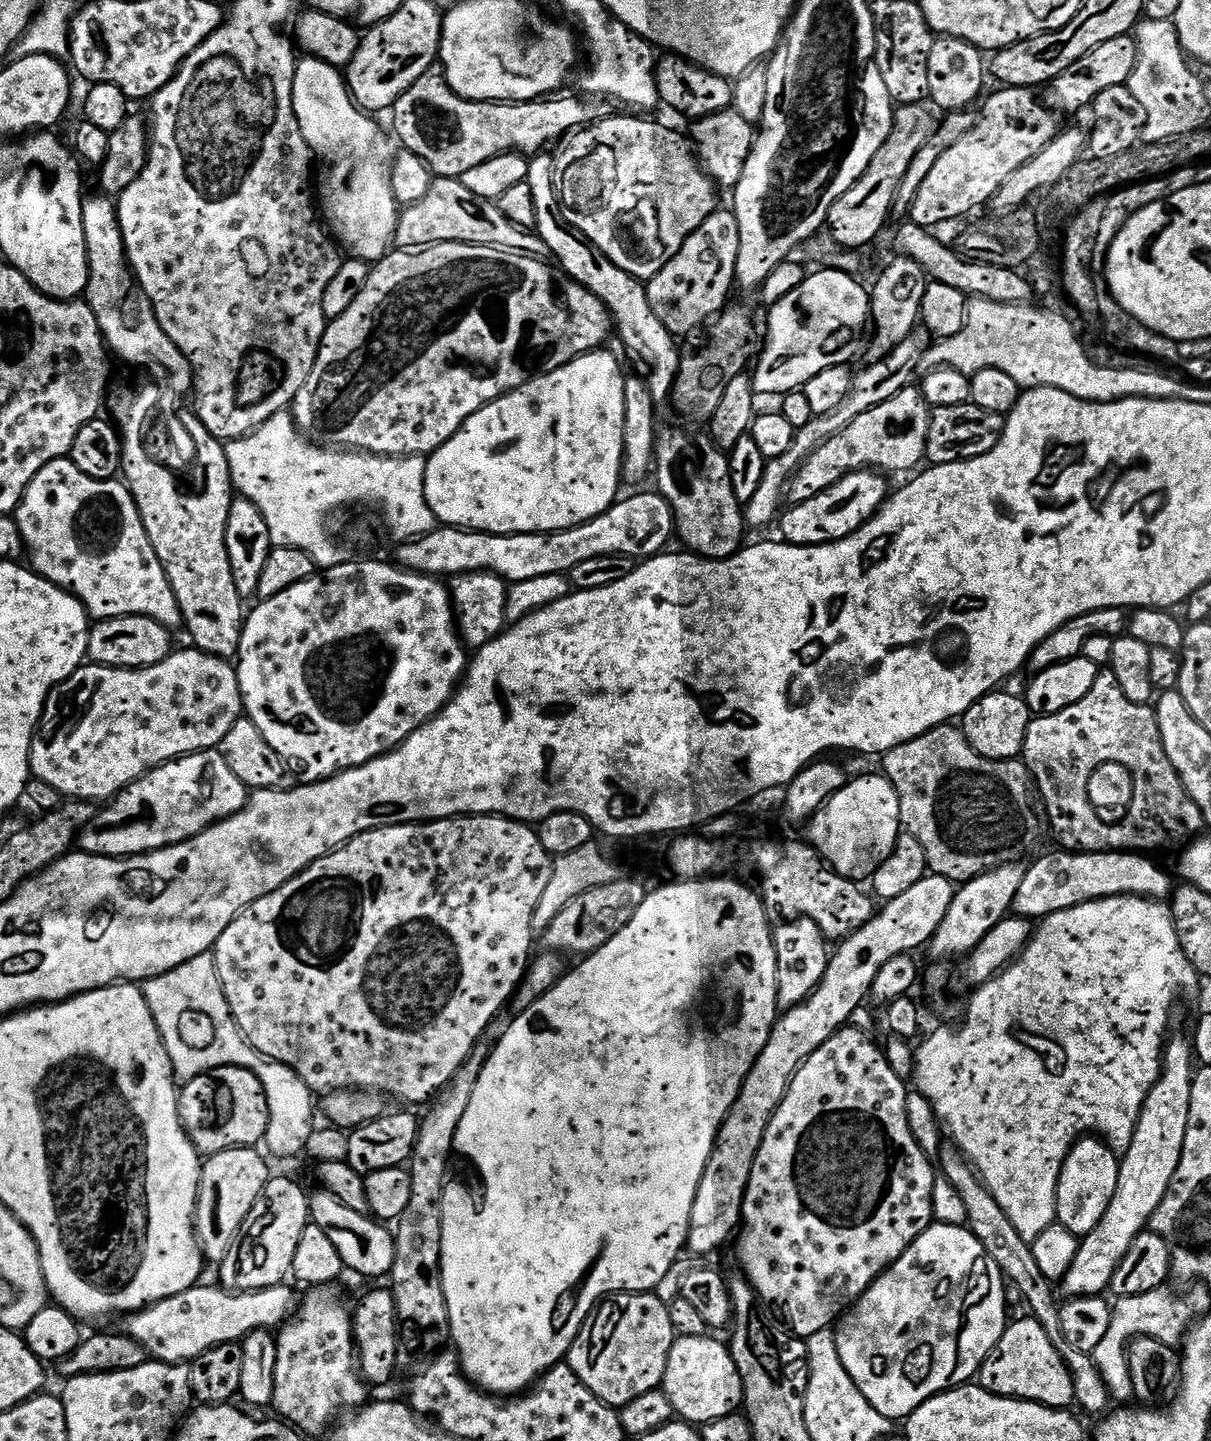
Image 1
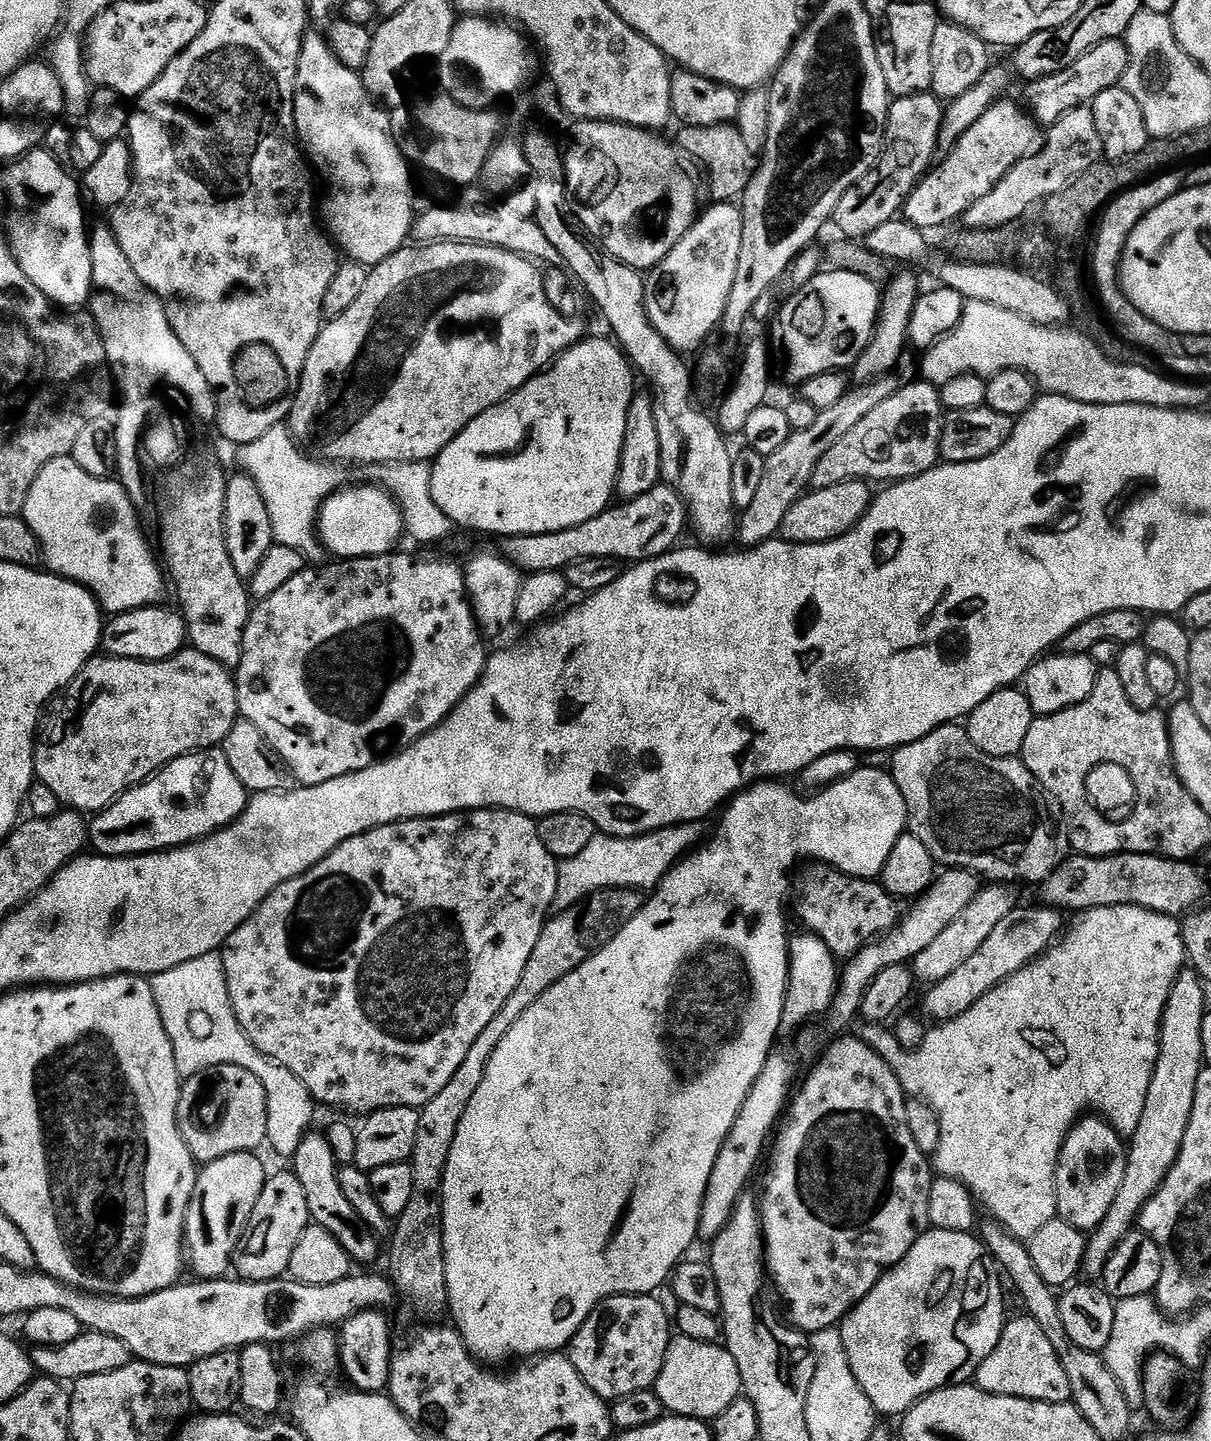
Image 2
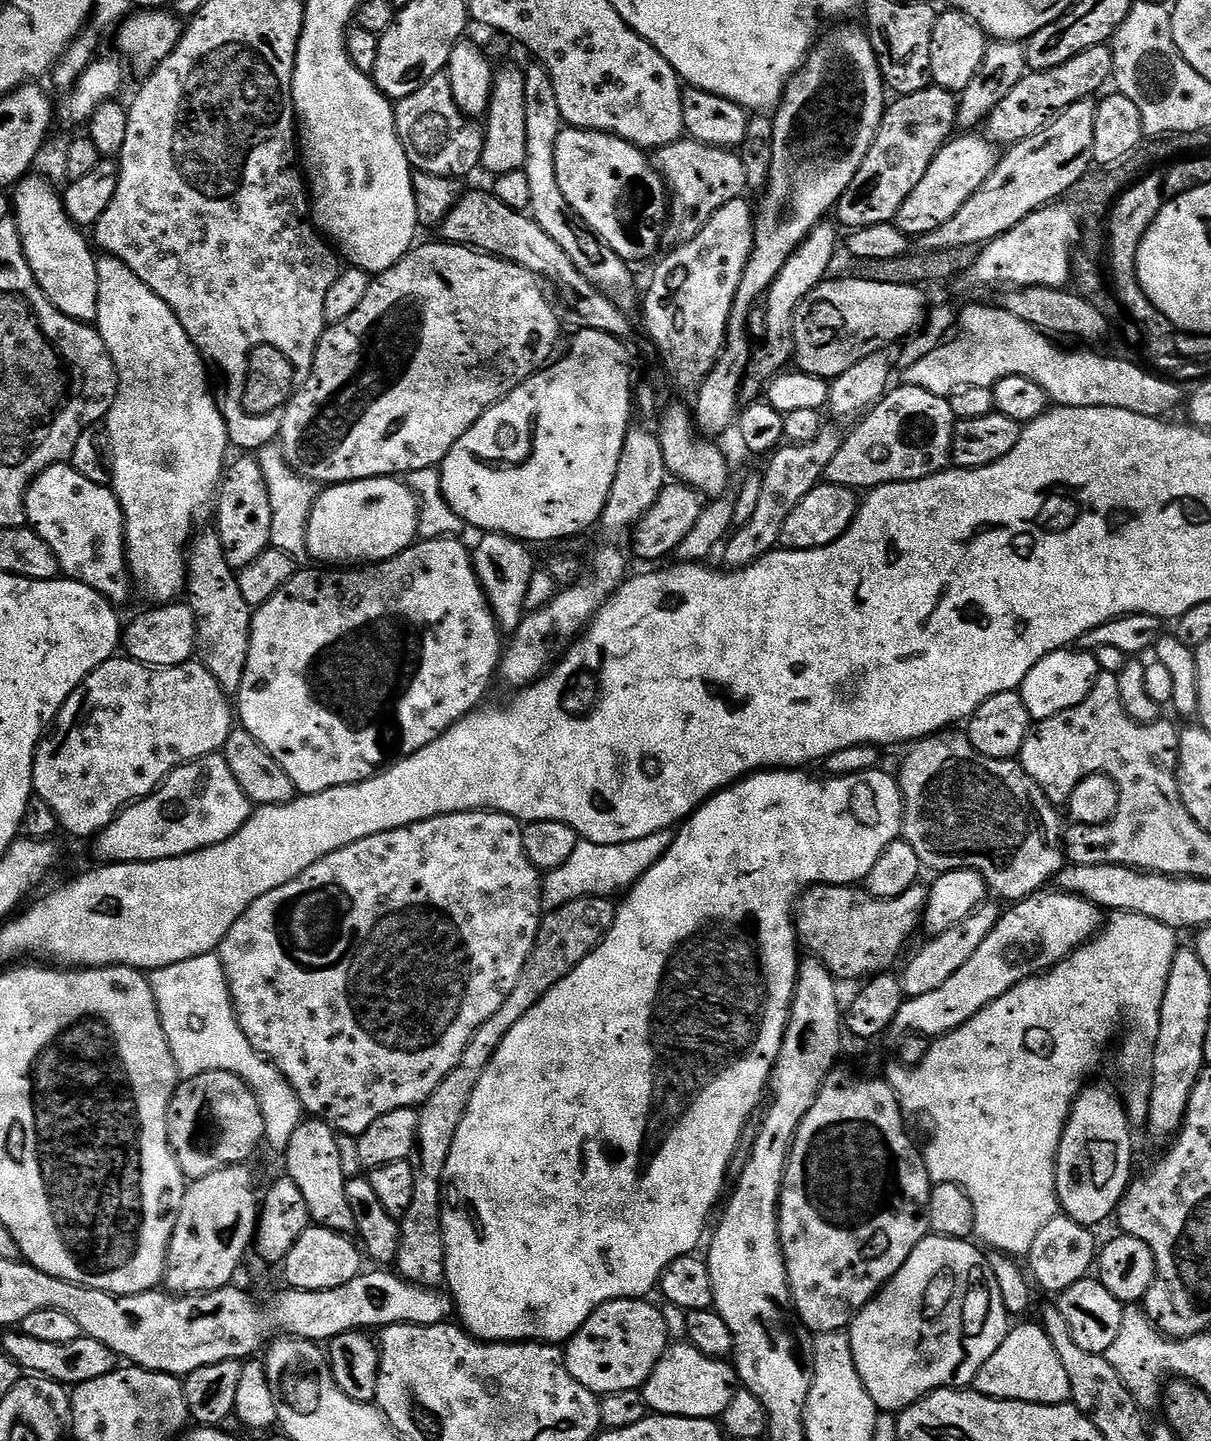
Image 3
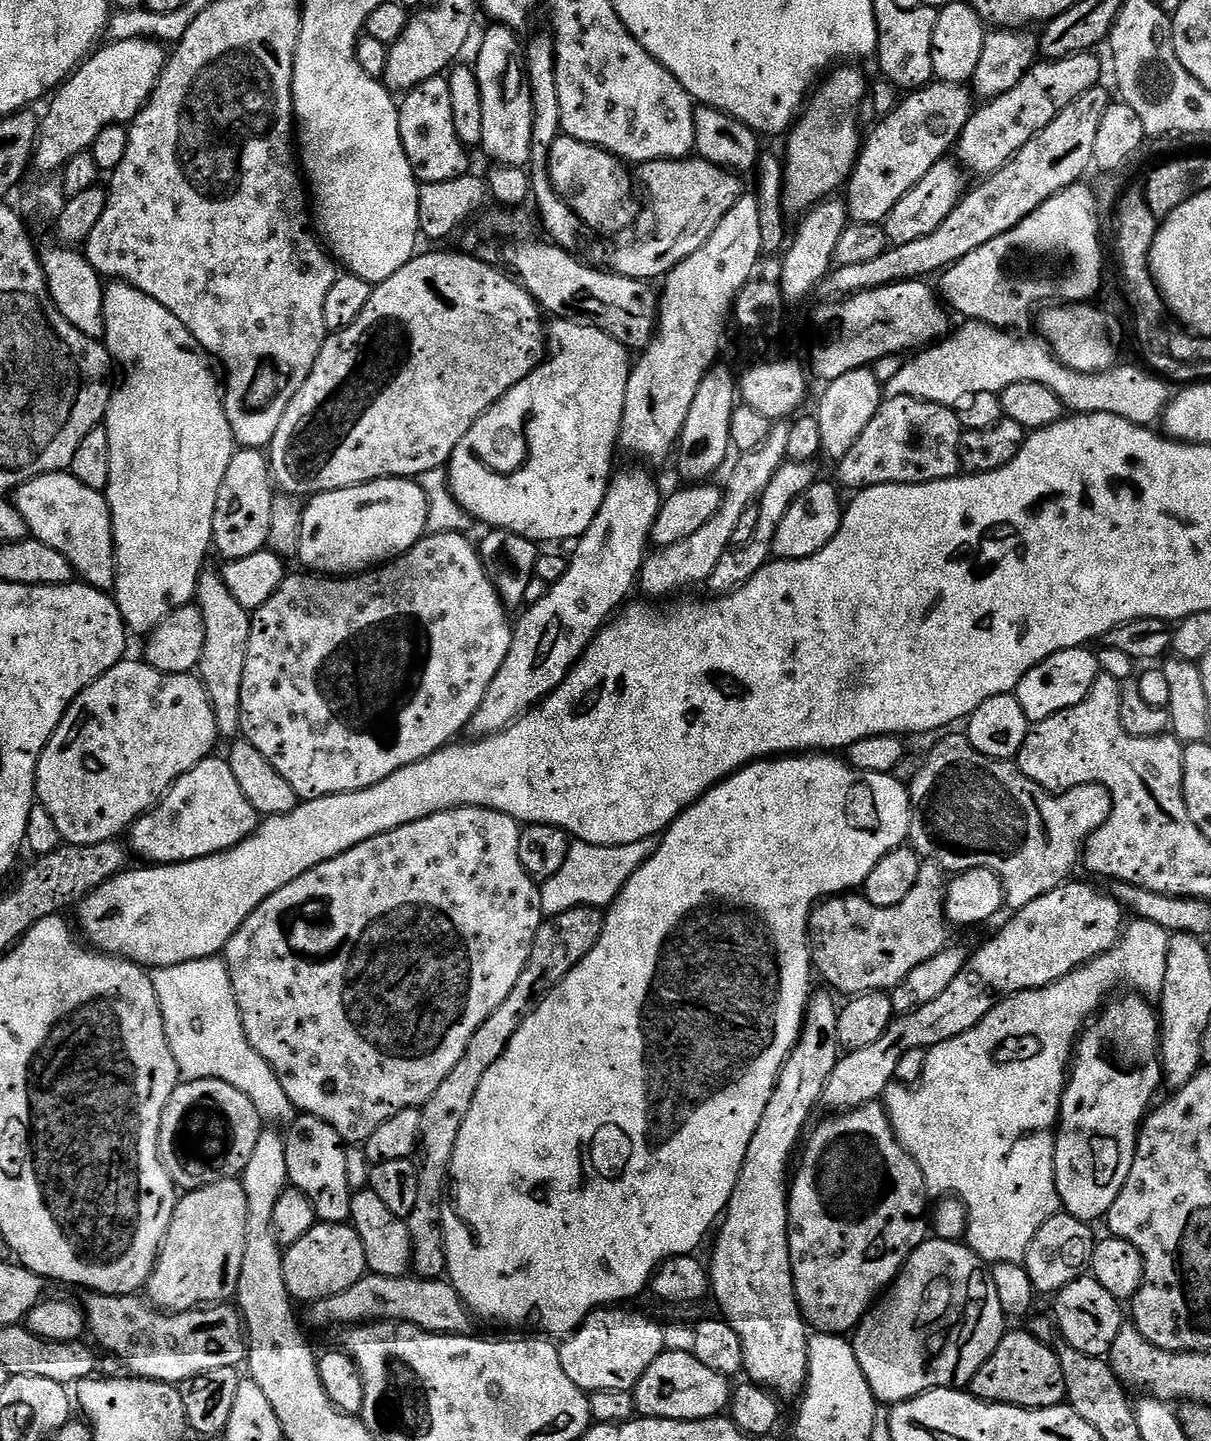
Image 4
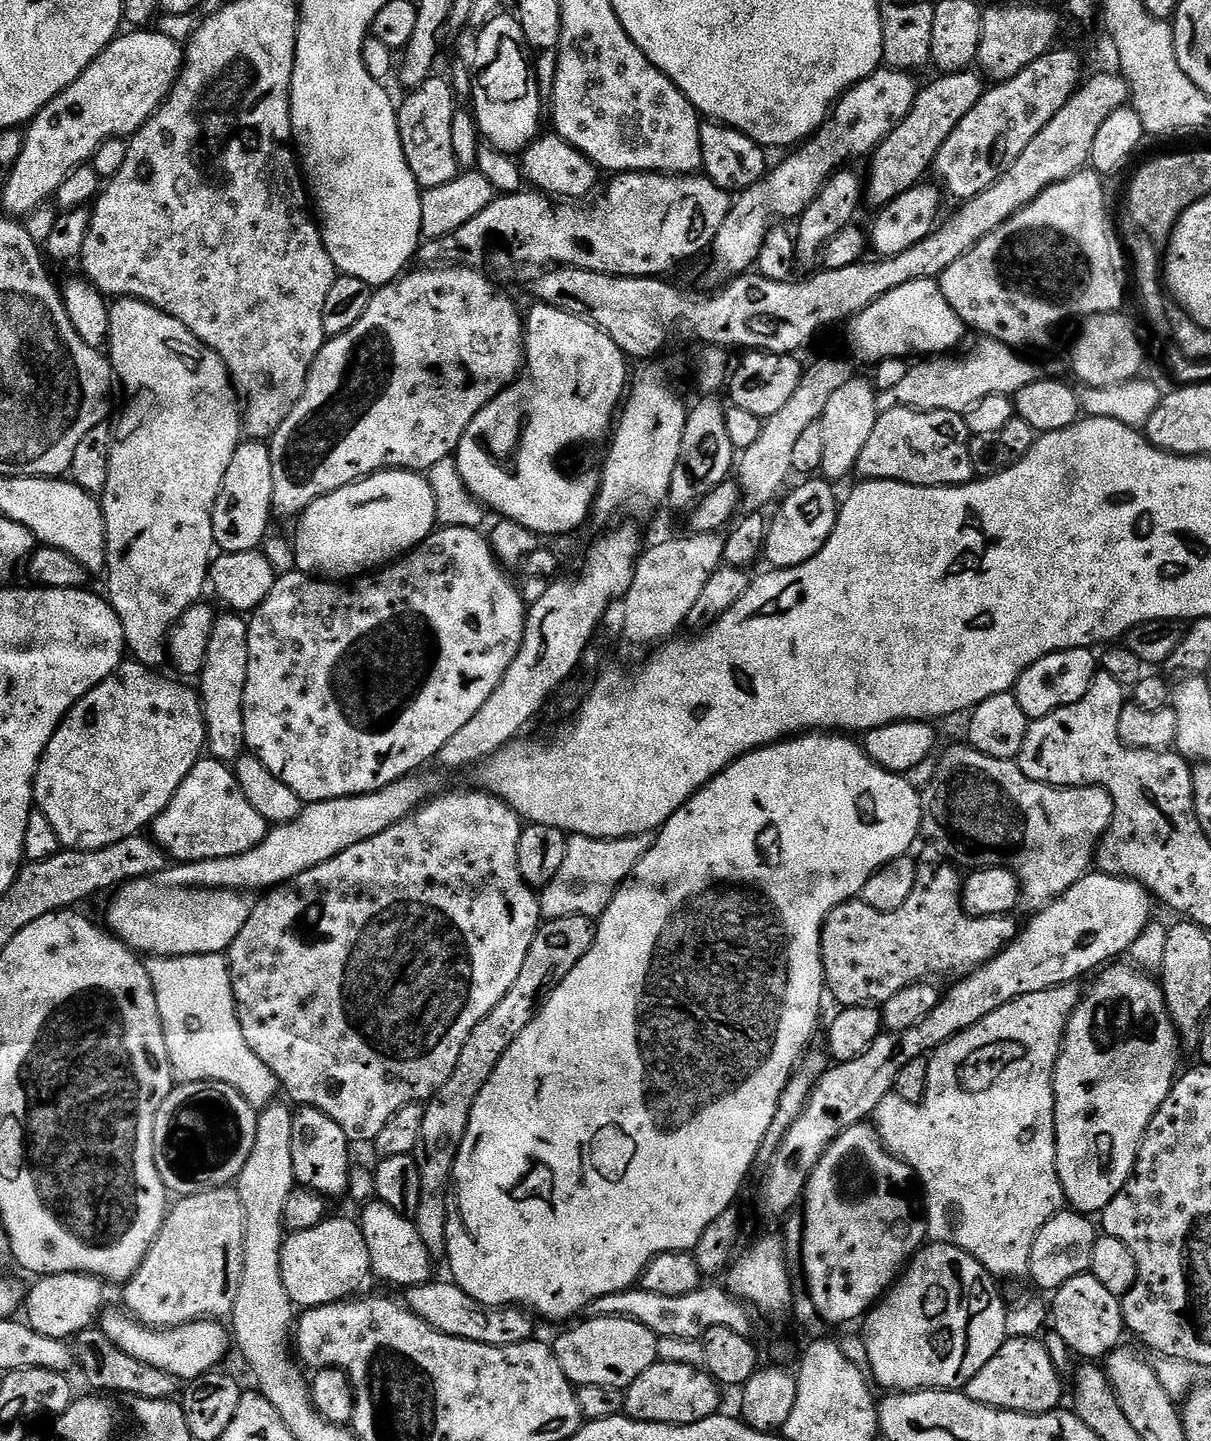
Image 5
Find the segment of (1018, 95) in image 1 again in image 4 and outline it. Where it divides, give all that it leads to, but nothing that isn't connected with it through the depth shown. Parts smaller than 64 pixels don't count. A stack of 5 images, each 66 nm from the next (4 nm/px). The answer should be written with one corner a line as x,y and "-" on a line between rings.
952,158
939,160
930,166
926,178
922,178
922,182
918,182
918,186
914,186
914,190
910,190
884,220
882,227
889,241
893,245
905,244
914,242
917,238
926,238
926,234
934,234
934,230
938,230
938,226
950,218
954,206
958,206
960,199
966,195
964,176
966,177
965,169

